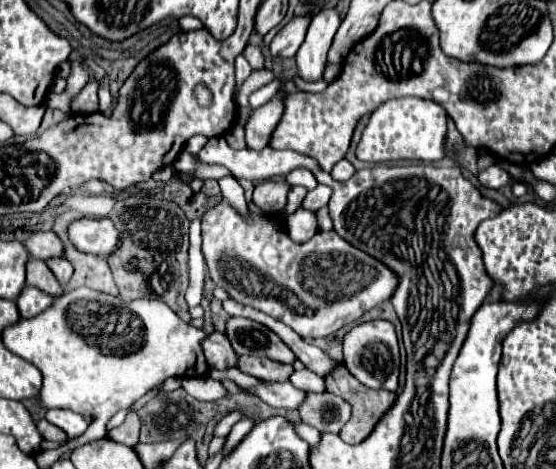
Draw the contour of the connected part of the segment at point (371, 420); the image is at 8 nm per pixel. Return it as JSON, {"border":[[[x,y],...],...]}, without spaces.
{"border":[[[336,369],[332,377],[326,377],[326,385],[330,393],[342,397],[346,403],[352,405],[352,417],[340,431],[340,437],[350,445],[362,443],[374,431],[382,415],[398,399],[398,393],[364,387],[346,369]]]}

